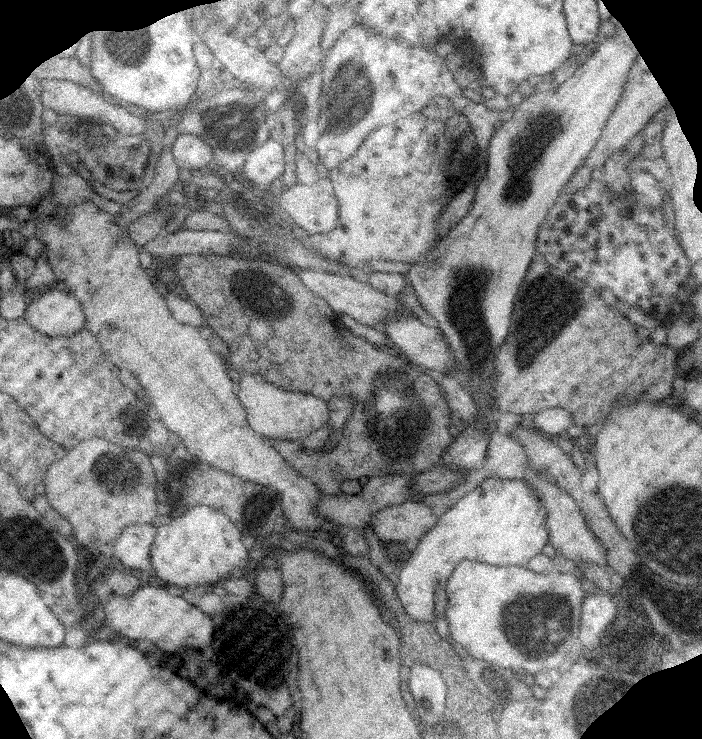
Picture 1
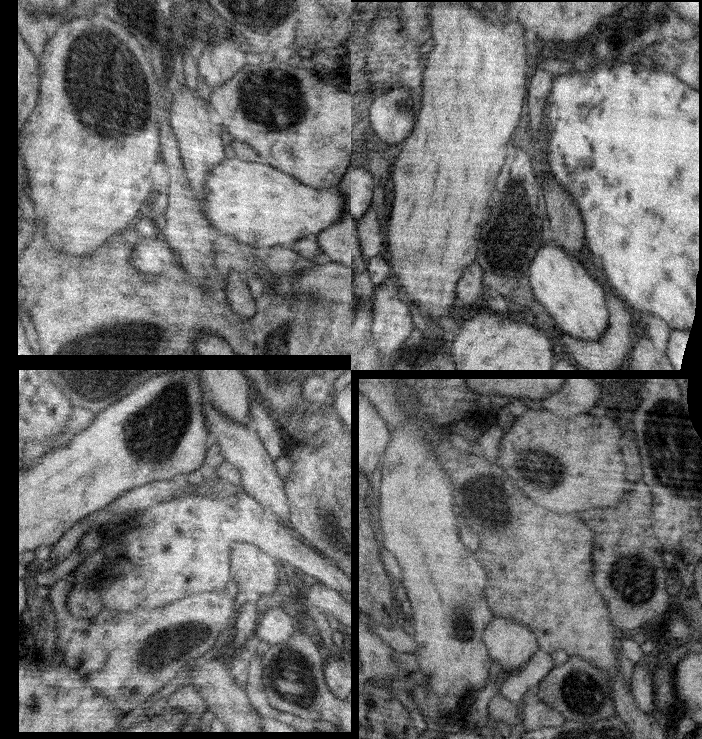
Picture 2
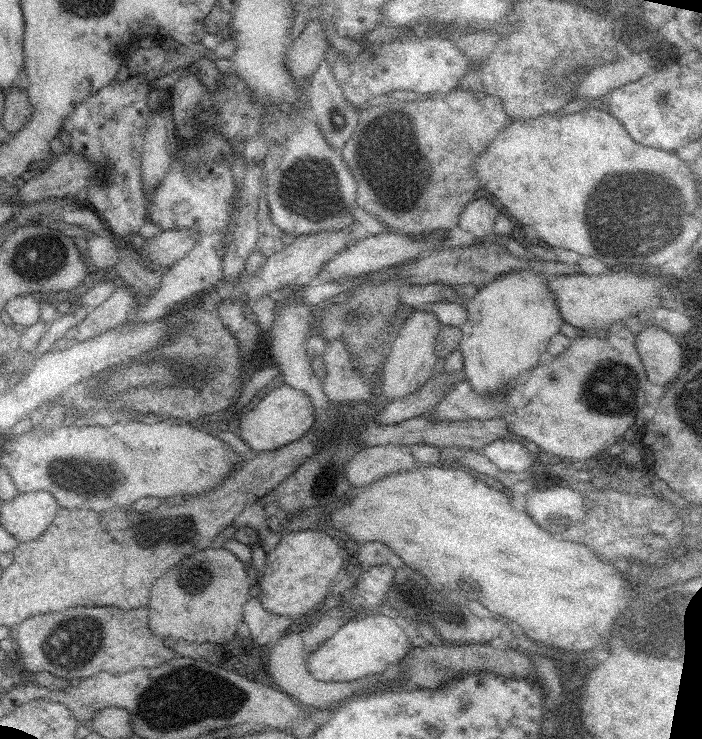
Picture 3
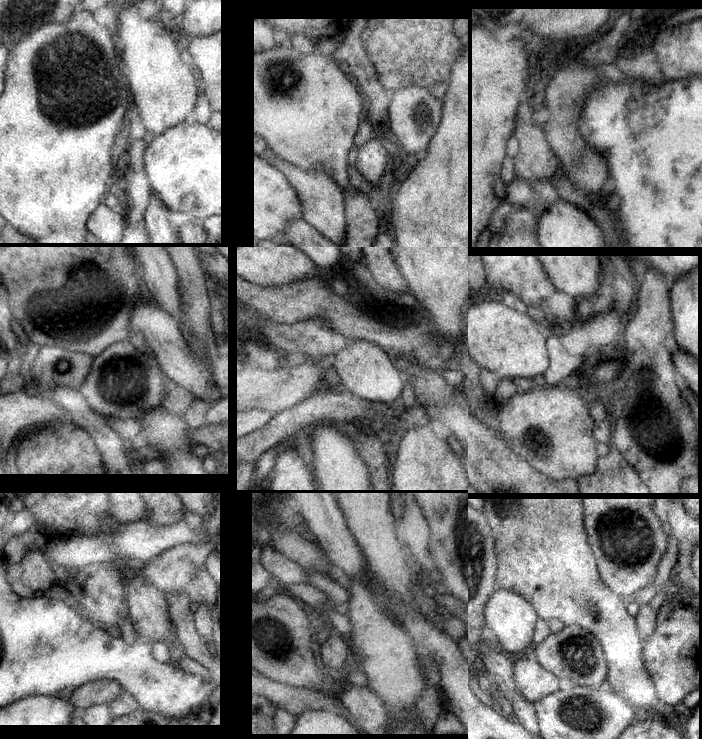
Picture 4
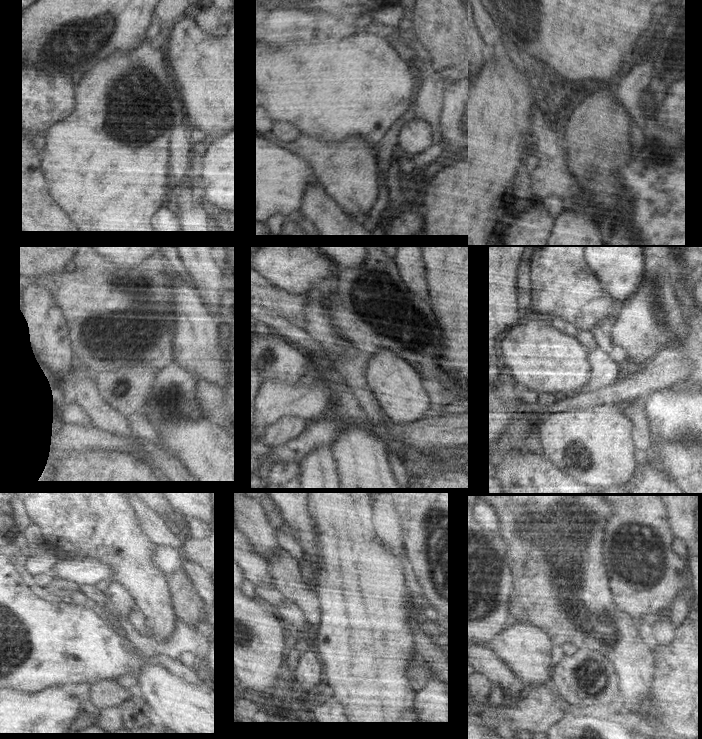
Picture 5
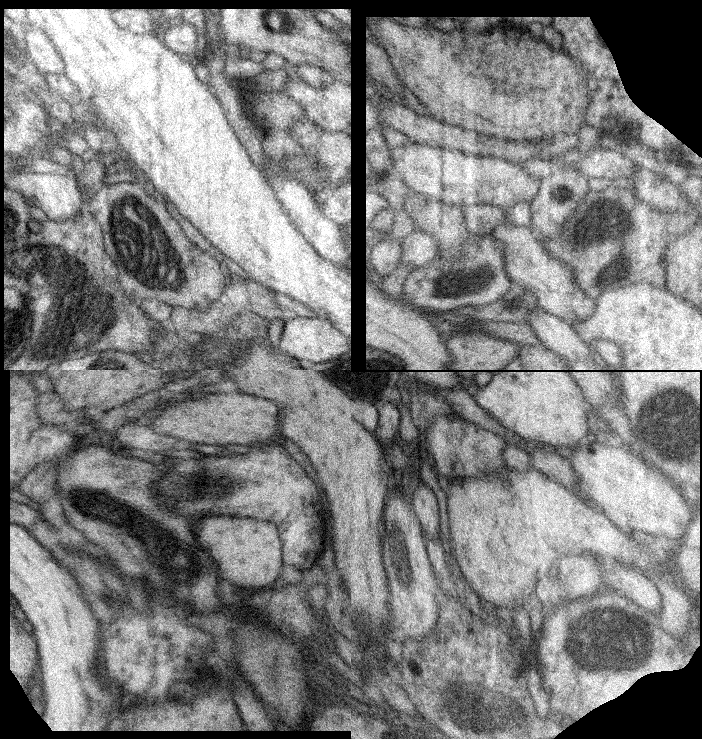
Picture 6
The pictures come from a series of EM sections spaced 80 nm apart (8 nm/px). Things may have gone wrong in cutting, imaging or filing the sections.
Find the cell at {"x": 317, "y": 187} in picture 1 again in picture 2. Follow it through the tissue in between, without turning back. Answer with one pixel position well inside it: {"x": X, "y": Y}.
{"x": 252, "y": 568}

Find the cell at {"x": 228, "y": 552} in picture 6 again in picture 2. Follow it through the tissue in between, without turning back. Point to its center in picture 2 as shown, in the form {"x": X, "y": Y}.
{"x": 560, "y": 285}

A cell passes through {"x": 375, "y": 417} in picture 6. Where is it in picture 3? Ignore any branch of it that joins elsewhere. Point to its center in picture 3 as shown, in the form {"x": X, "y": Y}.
{"x": 372, "y": 463}

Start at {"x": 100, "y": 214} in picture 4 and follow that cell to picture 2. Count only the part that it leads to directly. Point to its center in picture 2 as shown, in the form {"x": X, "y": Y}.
{"x": 149, "y": 256}

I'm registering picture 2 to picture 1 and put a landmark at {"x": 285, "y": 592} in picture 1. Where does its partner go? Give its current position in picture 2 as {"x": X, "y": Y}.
{"x": 460, "y": 265}

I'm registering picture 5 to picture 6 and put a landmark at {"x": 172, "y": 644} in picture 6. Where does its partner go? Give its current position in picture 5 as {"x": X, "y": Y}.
{"x": 671, "y": 197}

